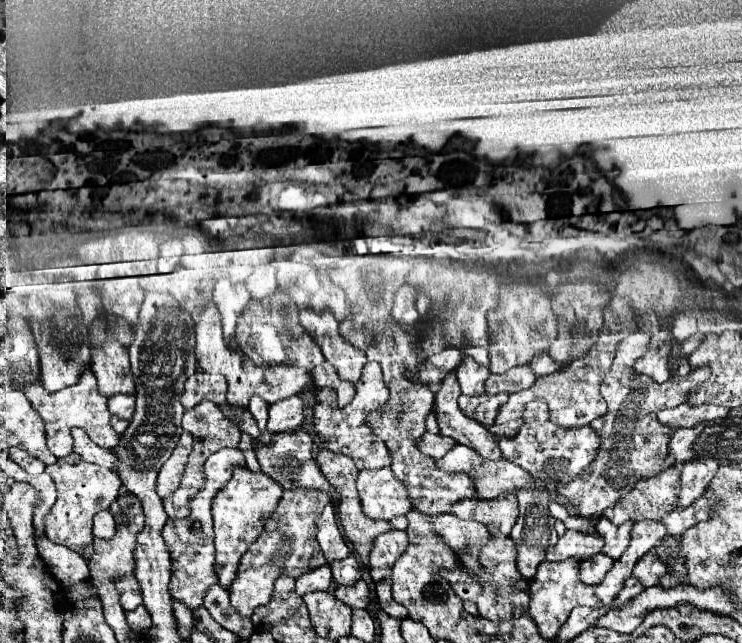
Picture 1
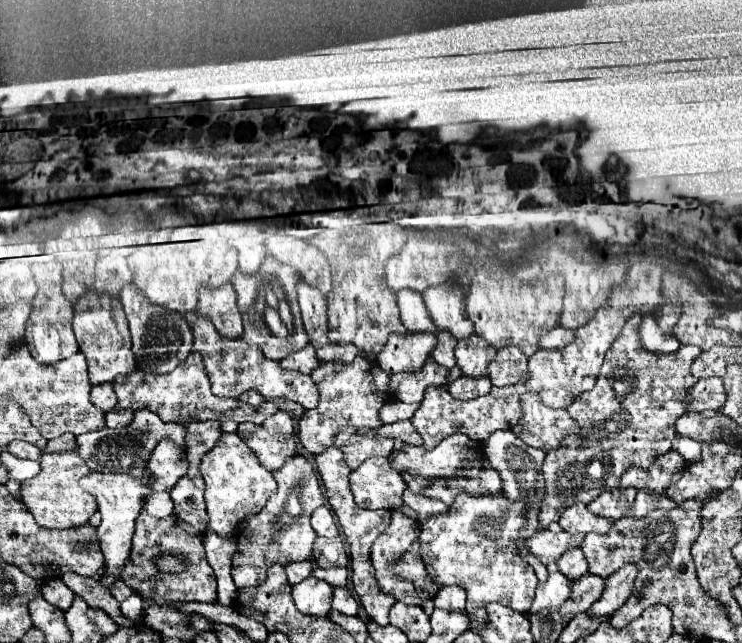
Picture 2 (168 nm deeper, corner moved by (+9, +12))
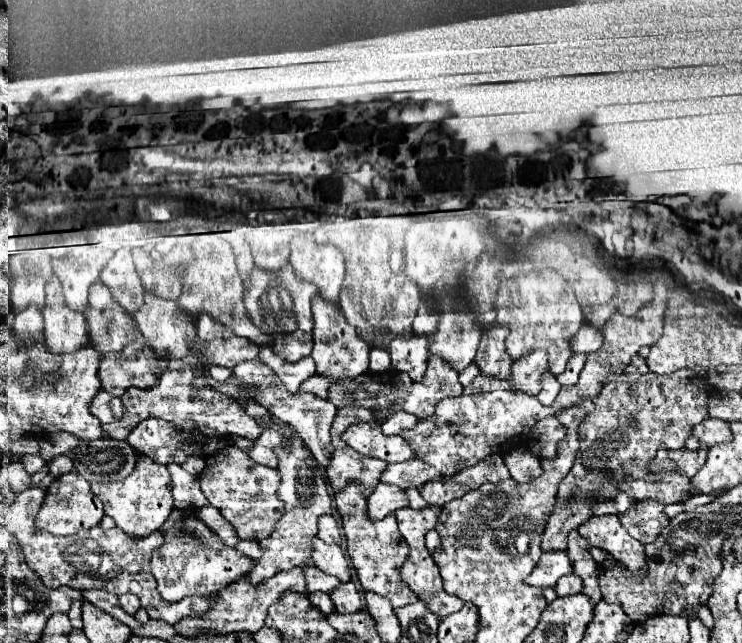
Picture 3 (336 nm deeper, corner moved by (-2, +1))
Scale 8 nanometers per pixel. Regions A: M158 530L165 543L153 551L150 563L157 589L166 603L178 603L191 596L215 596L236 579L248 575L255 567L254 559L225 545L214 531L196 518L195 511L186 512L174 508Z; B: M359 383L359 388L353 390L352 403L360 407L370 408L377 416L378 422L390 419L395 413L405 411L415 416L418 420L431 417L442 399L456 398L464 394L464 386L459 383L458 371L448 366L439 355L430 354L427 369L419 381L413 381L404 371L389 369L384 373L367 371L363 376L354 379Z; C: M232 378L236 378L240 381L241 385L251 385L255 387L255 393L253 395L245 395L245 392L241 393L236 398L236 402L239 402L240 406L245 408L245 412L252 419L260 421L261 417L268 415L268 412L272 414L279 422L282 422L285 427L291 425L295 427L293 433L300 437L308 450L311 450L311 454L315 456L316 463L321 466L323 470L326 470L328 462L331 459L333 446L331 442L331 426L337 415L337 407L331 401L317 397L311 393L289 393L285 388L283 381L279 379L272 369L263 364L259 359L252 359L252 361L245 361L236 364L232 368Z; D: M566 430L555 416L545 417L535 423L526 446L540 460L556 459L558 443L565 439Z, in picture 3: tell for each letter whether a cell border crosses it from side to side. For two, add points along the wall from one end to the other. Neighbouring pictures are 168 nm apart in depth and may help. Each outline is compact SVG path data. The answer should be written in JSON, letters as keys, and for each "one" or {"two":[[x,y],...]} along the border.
{"A":"one","B":"one","C":{"two":[[245,407],[251,400],[262,404],[268,411]]},"D":"one"}

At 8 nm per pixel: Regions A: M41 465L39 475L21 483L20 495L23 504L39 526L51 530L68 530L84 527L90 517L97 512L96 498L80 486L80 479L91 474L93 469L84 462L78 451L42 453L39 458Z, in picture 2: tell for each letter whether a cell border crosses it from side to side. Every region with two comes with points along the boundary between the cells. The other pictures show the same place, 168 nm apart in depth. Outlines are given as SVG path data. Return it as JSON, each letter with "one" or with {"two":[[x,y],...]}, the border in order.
{"A":"one"}

